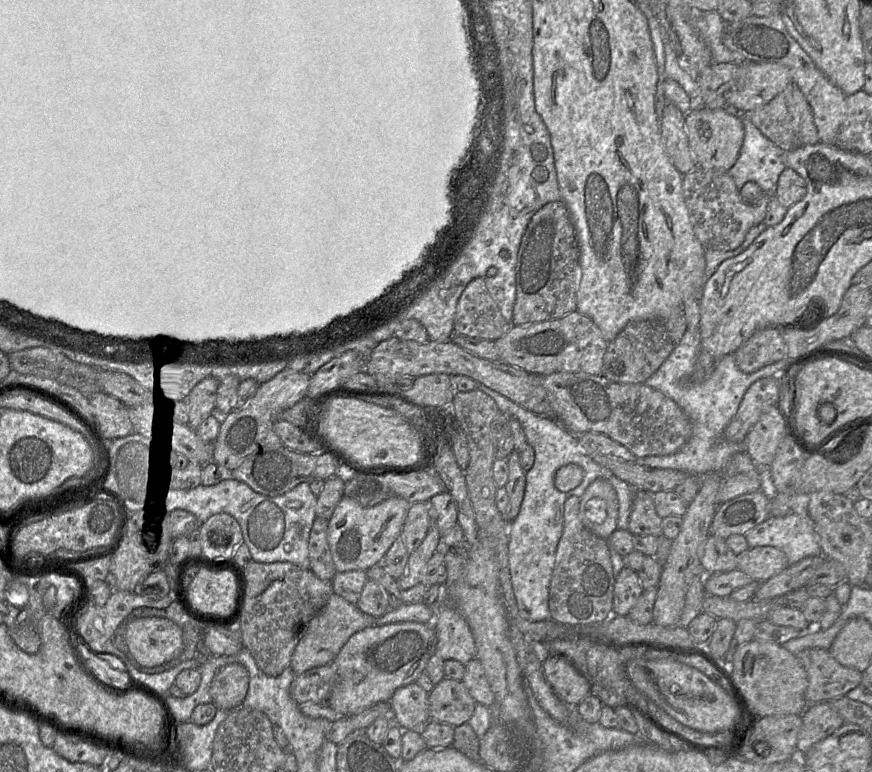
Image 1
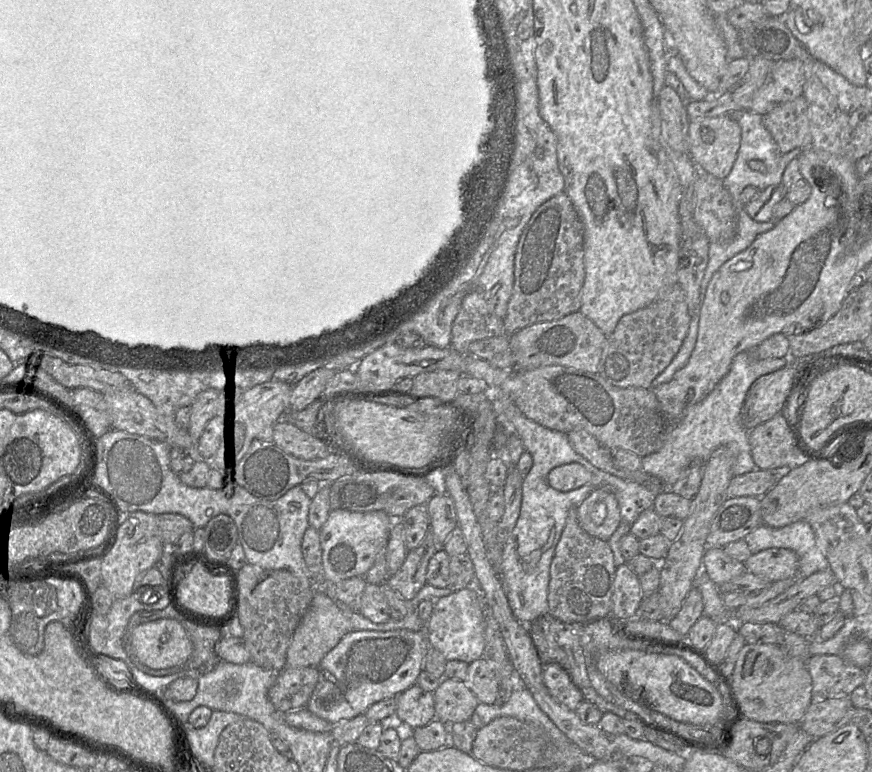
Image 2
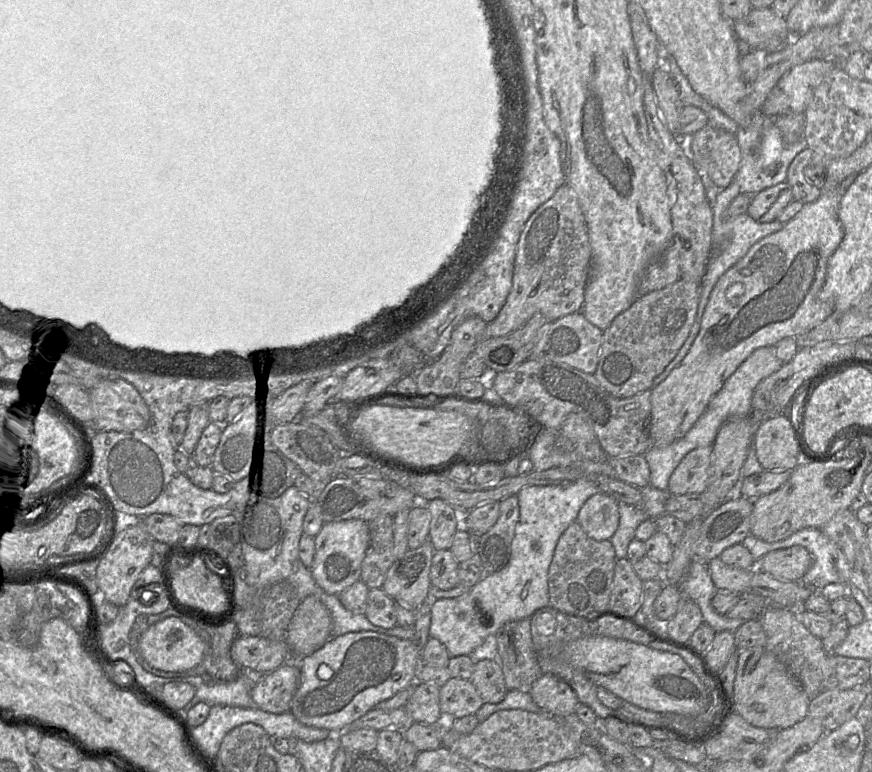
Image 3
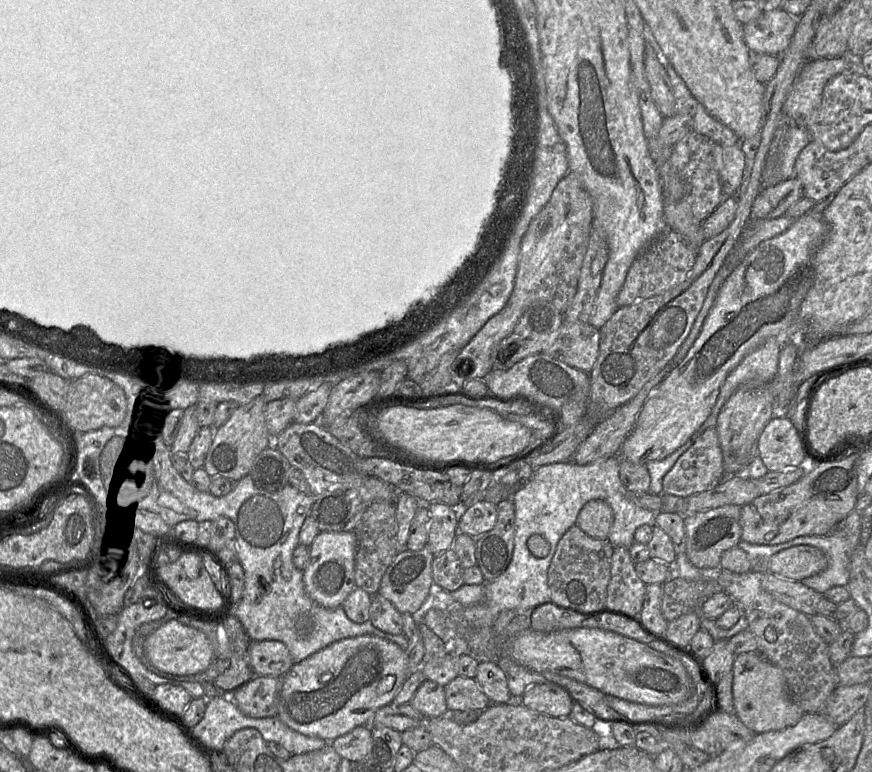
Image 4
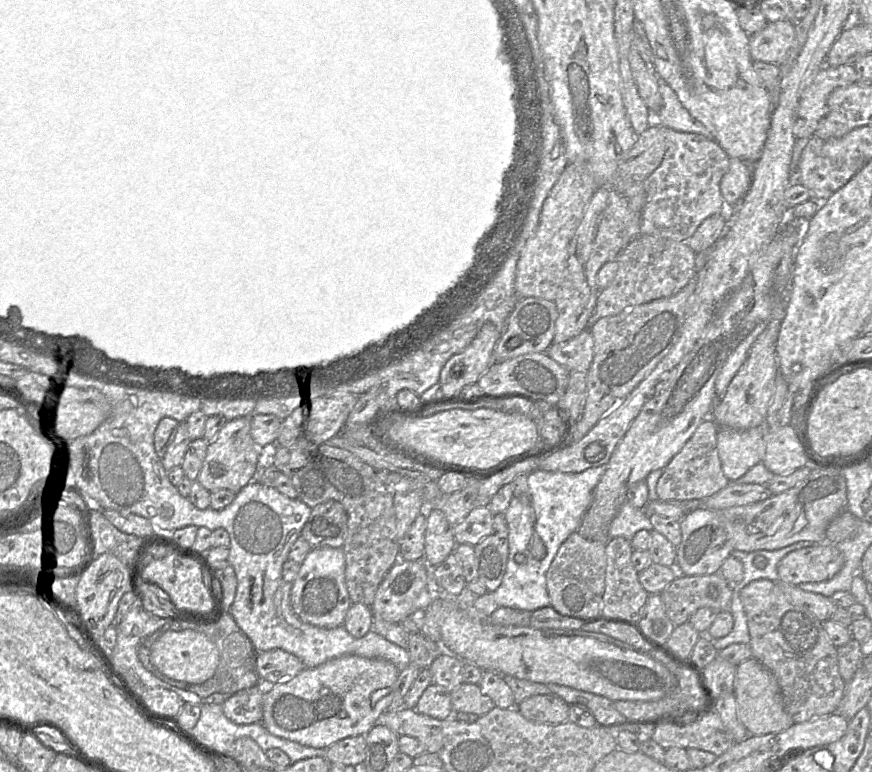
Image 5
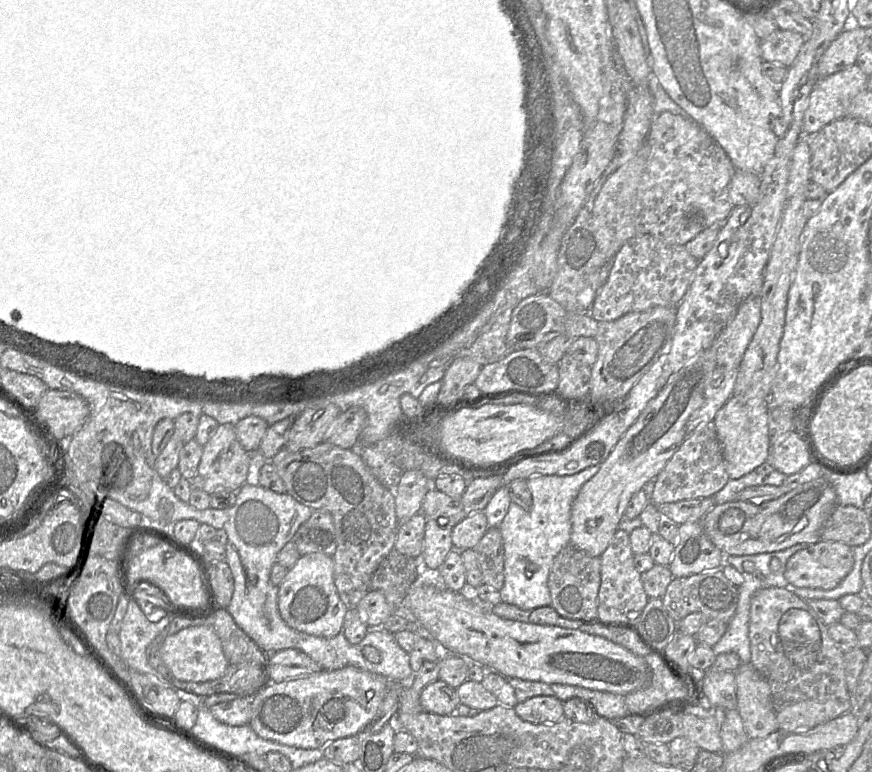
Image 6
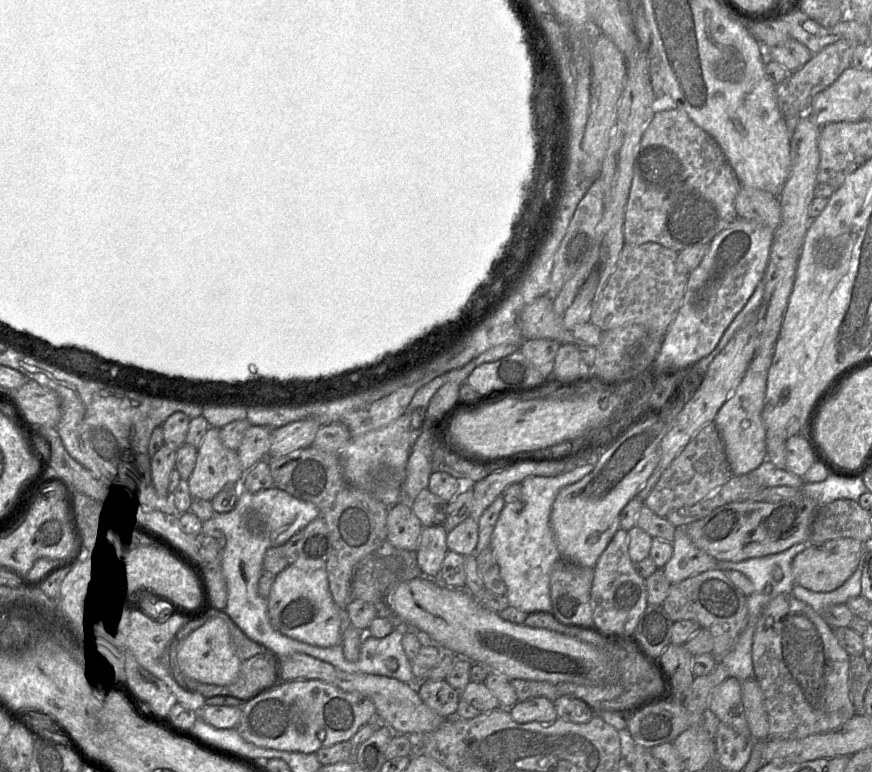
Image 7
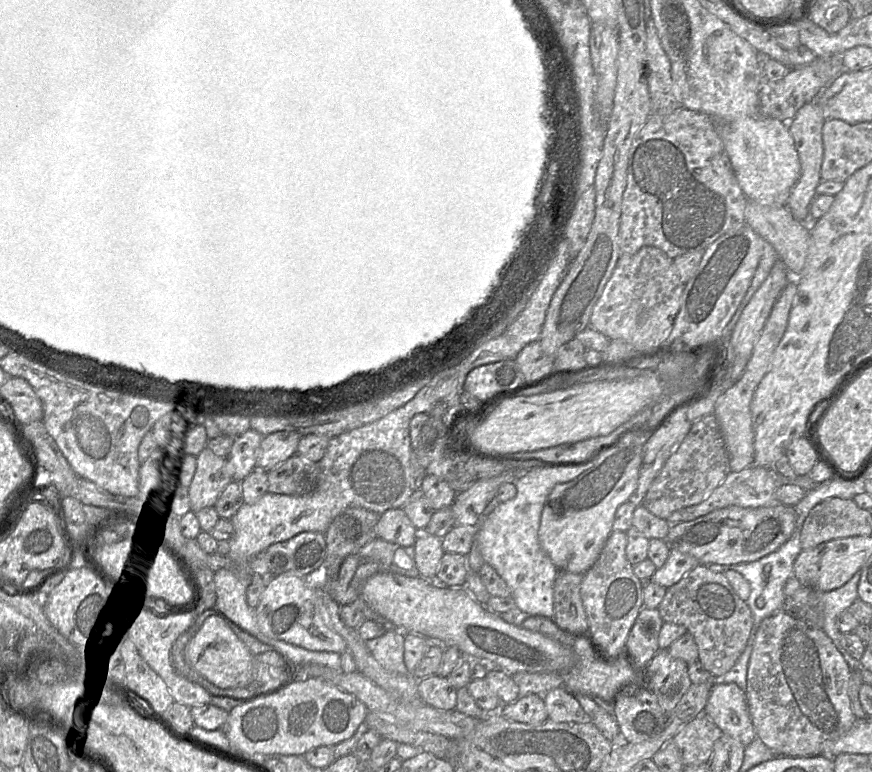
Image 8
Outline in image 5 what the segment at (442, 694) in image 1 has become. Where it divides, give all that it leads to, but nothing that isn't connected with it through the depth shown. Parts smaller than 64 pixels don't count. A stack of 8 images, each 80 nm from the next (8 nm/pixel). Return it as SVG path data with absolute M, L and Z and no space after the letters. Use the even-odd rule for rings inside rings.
M463 682L453 689L450 695L452 708L456 712L468 712L481 716L495 707L495 703L481 692L478 684Z

